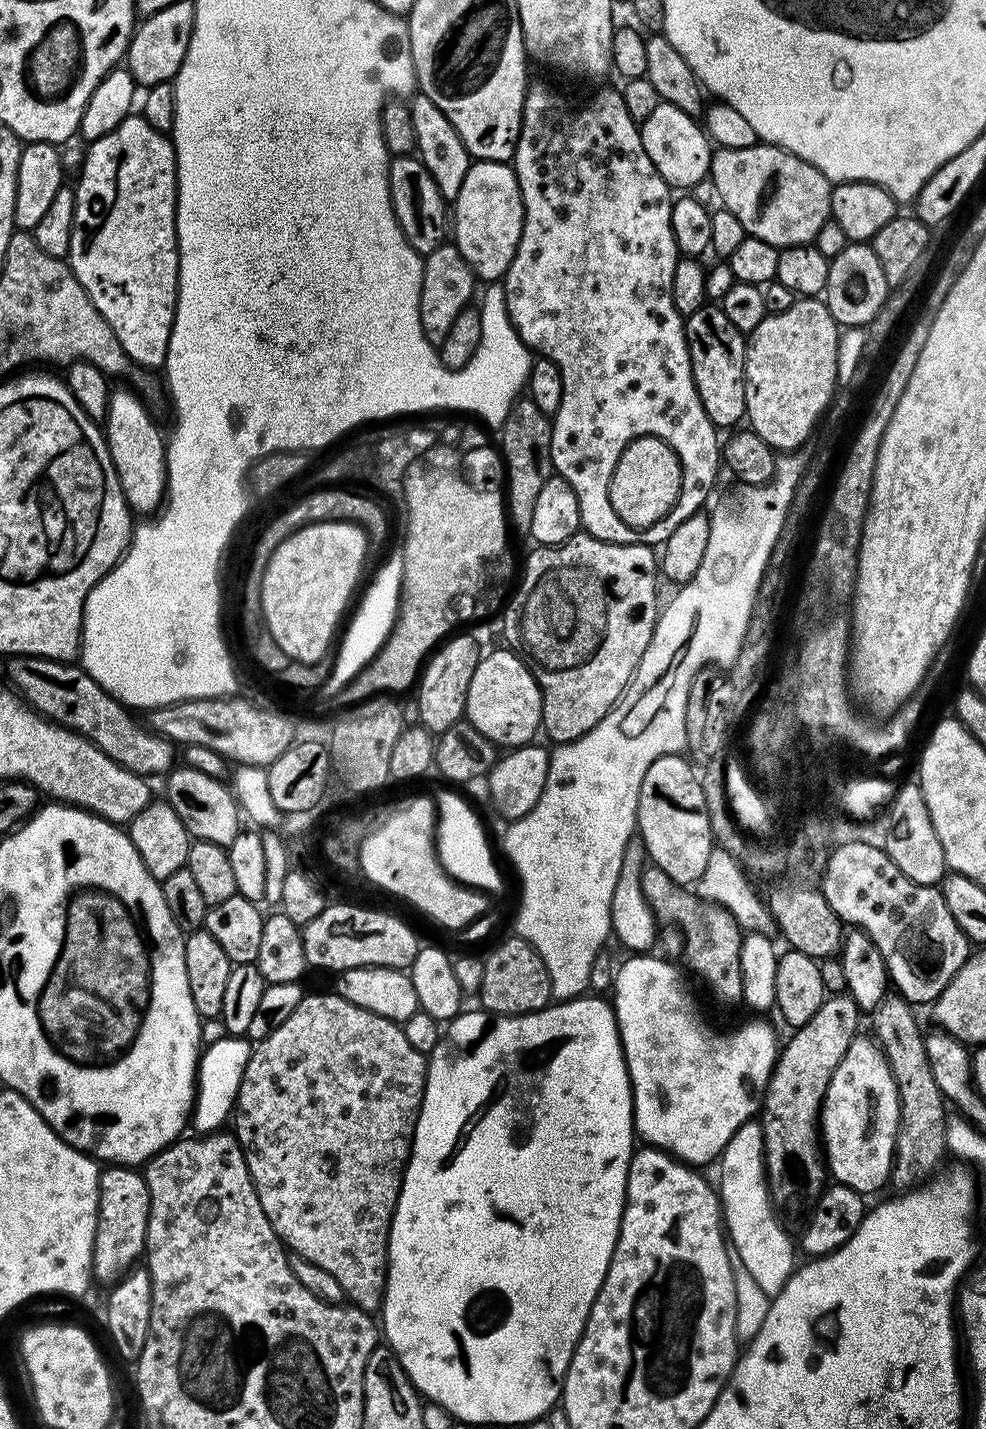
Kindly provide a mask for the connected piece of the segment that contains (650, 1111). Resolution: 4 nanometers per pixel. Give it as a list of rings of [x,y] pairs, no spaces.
[[[632,956],[629,958],[628,961],[625,962],[624,965],[621,966],[620,969],[616,972],[616,1000],[614,999],[614,1011],[616,1014],[616,1026],[620,1030],[620,1044],[622,1047],[624,1047],[624,1062],[628,1066],[628,1077],[632,1079],[632,1110],[634,1113],[634,1128],[635,1131],[638,1133],[639,1139],[640,1136],[642,1139],[644,1139],[644,1142],[647,1142],[651,1147],[653,1148],[662,1148],[666,1152],[671,1152],[673,1156],[676,1157],[677,1160],[683,1160],[685,1164],[689,1166],[704,1166],[700,1164],[708,1164],[717,1159],[723,1153],[724,1147],[728,1145],[730,1142],[730,1138],[734,1133],[737,1132],[738,1129],[741,1128],[746,1123],[749,1123],[753,1119],[752,1116],[761,1111],[762,1108],[762,1101],[764,1099],[764,1094],[768,1090],[768,1081],[772,1078],[772,1069],[776,1066],[776,1061],[778,1059],[778,1044],[776,1046],[776,1032],[774,1029],[771,1028],[770,1025],[767,1024],[766,1021],[764,1021],[764,1018],[756,1018],[760,1020],[752,1020],[749,1022],[749,1024],[744,1024],[741,1026],[741,1028],[736,1028],[733,1030],[733,1032],[719,1032],[716,1028],[711,1028],[710,1025],[707,1024],[706,1021],[704,1021],[704,1016],[702,1013],[700,1013],[700,1008],[698,1005],[696,1005],[696,1000],[694,997],[691,996],[690,993],[688,993],[688,988],[686,985],[684,985],[684,976],[682,973],[679,972],[678,969],[675,968],[674,965],[671,964],[668,960],[659,960],[656,956]]]

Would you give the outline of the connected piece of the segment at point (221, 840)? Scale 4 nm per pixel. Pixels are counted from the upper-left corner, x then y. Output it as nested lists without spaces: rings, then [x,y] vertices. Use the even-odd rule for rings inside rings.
[[[176,766],[167,773],[166,803],[182,818],[189,837],[215,844],[231,846],[242,831],[242,812],[233,789],[224,780],[215,780],[210,774],[191,766]],[[180,767],[180,768],[179,768]]]

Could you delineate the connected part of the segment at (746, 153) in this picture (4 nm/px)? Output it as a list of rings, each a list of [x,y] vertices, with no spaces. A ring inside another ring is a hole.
[[[757,142],[749,148],[717,147],[712,153],[710,184],[711,180],[720,195],[719,203],[730,210],[738,222],[742,222],[745,233],[754,238],[762,238],[781,250],[793,248],[796,244],[813,243],[832,214],[833,185],[813,164],[806,163],[794,153],[774,144]]]

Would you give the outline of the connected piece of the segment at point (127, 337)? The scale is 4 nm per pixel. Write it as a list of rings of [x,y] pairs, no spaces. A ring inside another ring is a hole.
[[[129,114],[117,128],[110,130],[110,134],[91,141],[87,148],[88,153],[84,156],[84,165],[80,168],[80,181],[74,184],[76,209],[72,219],[72,233],[68,243],[66,263],[78,278],[80,285],[86,290],[90,302],[94,302],[94,306],[118,338],[129,361],[144,370],[163,369],[164,357],[168,355],[172,323],[176,317],[176,291],[180,269],[180,255],[176,249],[176,150],[172,146],[171,139],[165,133],[154,130],[140,114]]]

